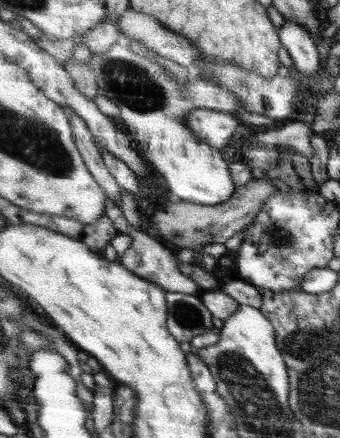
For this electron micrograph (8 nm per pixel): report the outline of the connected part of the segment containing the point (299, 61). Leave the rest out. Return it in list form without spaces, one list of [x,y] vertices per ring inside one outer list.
[[[285,19],[280,36],[293,60],[292,70],[303,80],[313,77],[319,69],[319,51],[311,34],[296,21]]]

